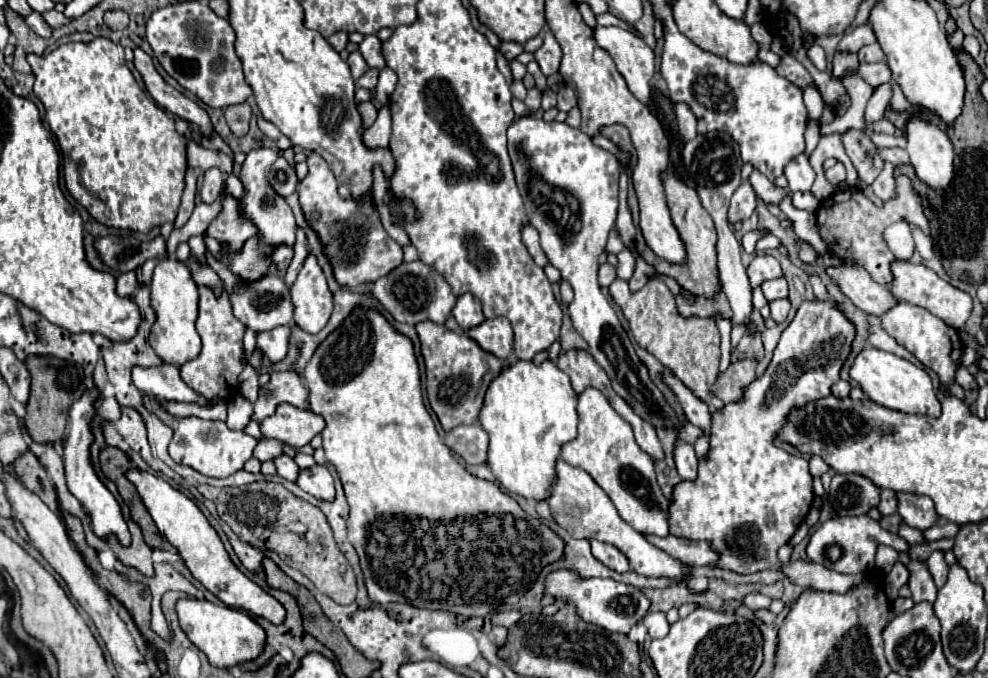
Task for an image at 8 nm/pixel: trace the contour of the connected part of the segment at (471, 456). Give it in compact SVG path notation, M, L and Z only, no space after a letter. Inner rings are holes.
M475 421L473 425L457 425L445 433L445 445L461 455L467 465L479 465L487 461L489 437L483 427Z

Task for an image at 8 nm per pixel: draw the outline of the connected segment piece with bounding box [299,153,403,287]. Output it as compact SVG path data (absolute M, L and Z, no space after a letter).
M317 153L307 157L309 173L299 183L299 205L309 227L317 233L323 253L327 255L335 281L341 287L357 287L361 283L373 283L375 279L387 275L391 269L401 265L403 251L397 241L393 241L381 225L379 211L369 197L363 199L343 199L337 191L337 179Z

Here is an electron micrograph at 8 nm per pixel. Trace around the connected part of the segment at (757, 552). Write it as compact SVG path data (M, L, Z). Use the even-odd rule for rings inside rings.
M817 299L801 303L795 319L781 333L781 339L765 373L743 389L739 401L725 403L713 413L711 447L707 457L699 459L697 481L679 481L673 487L669 499L669 533L675 537L709 541L709 545L717 549L717 565L713 567L745 575L757 571L771 571L781 565L777 551L781 545L791 541L793 533L807 517L815 493L807 461L777 447L775 439L779 435L779 429L785 427L791 409L801 409L809 401L817 401L831 395L831 385L839 381L839 369L849 355L853 337L855 327L841 311L835 309L833 301ZM741 533L747 533L747 537L743 539Z

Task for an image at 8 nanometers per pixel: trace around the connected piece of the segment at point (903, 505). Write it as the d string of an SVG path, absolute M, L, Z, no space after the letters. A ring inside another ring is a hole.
M895 493L897 495L897 511L909 527L925 531L927 527L939 521L933 501L929 497L913 495L913 493Z

